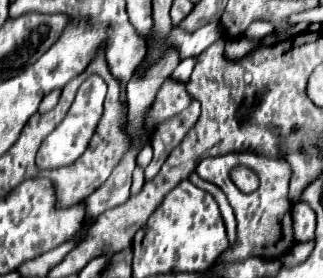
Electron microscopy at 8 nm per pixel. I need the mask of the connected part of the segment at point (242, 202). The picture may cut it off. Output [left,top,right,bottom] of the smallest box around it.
[196,152,294,260]

